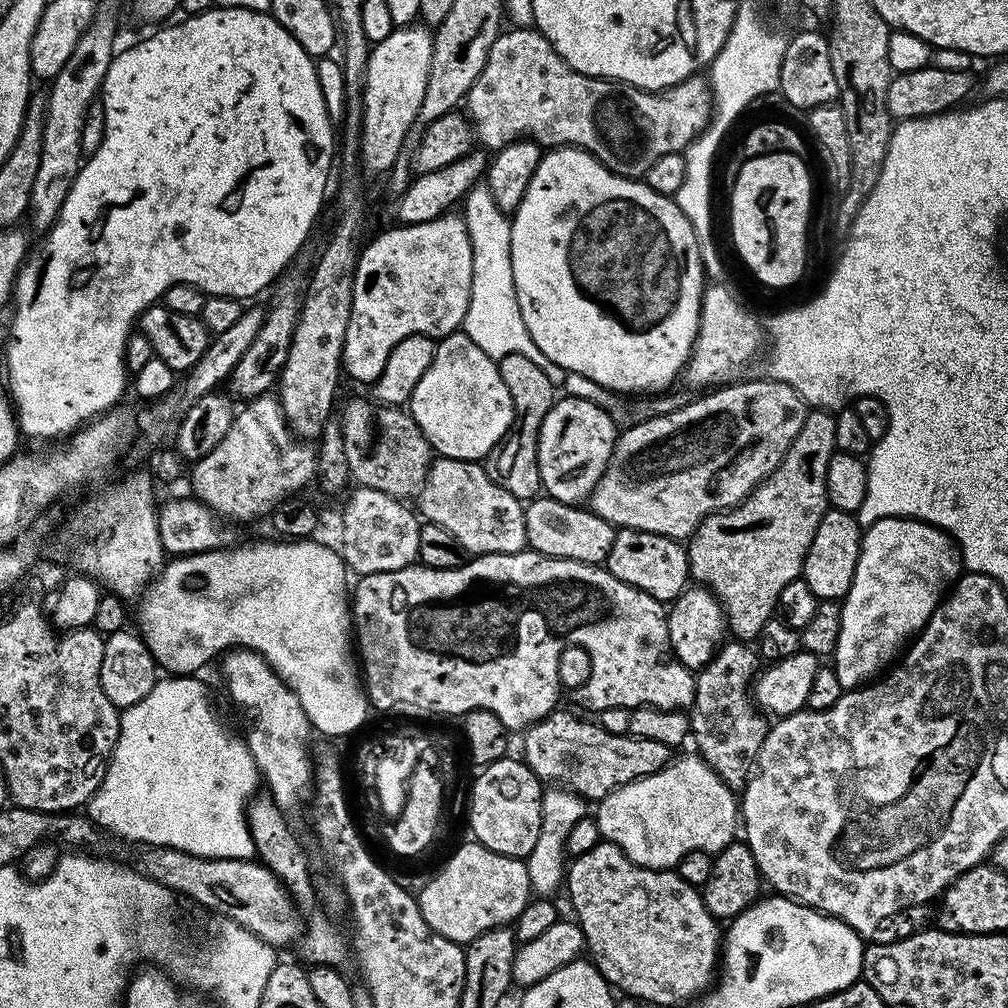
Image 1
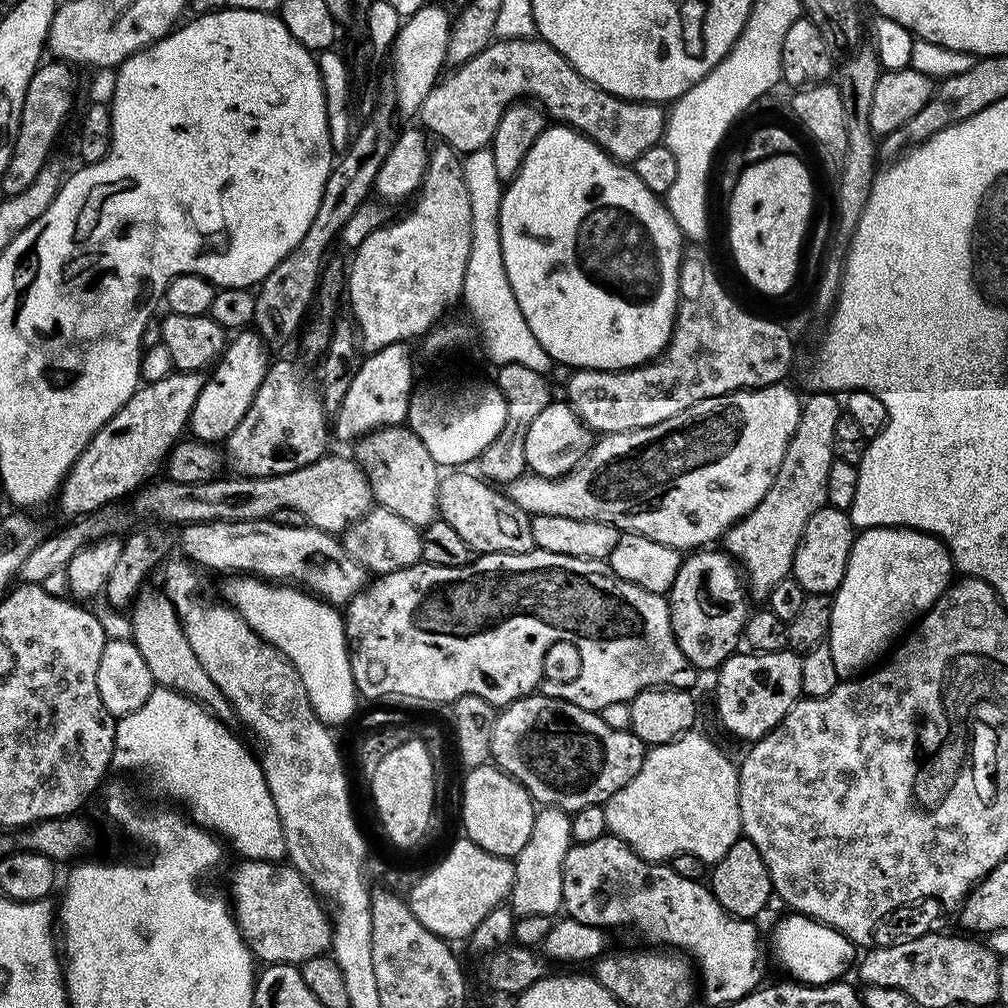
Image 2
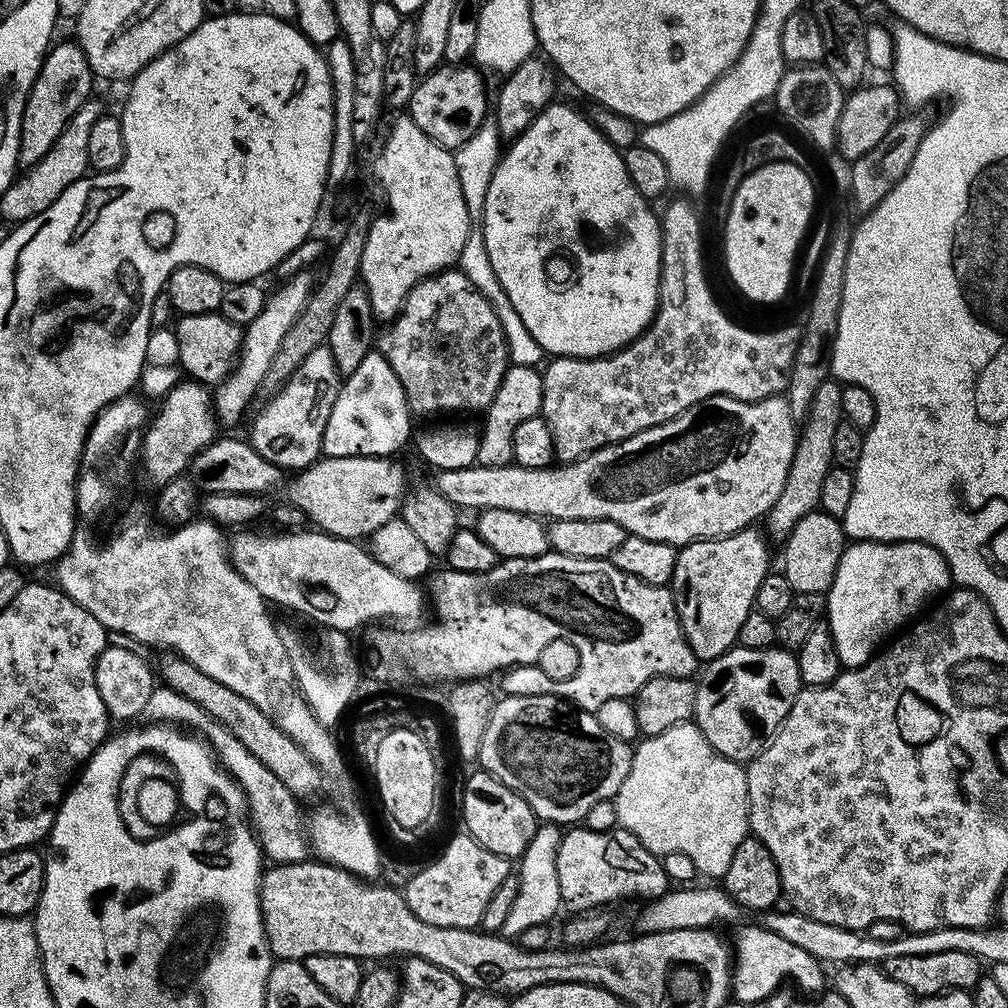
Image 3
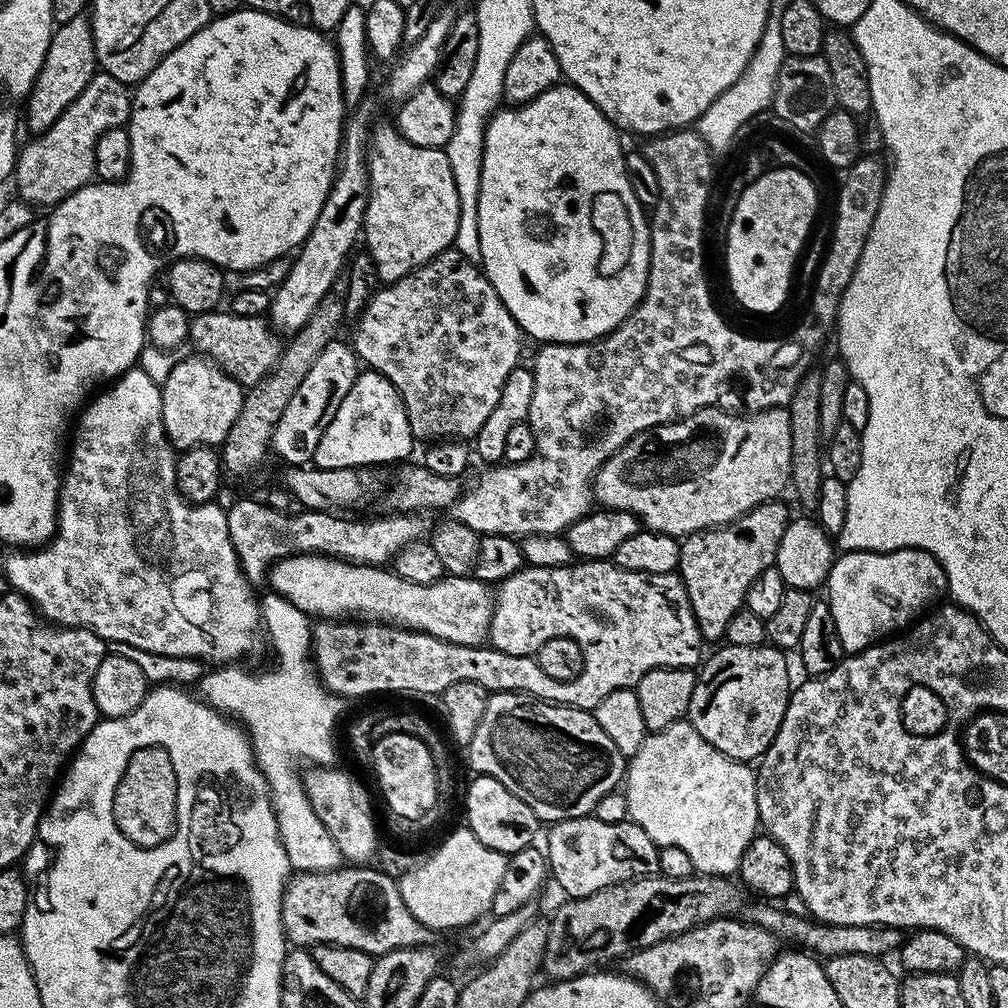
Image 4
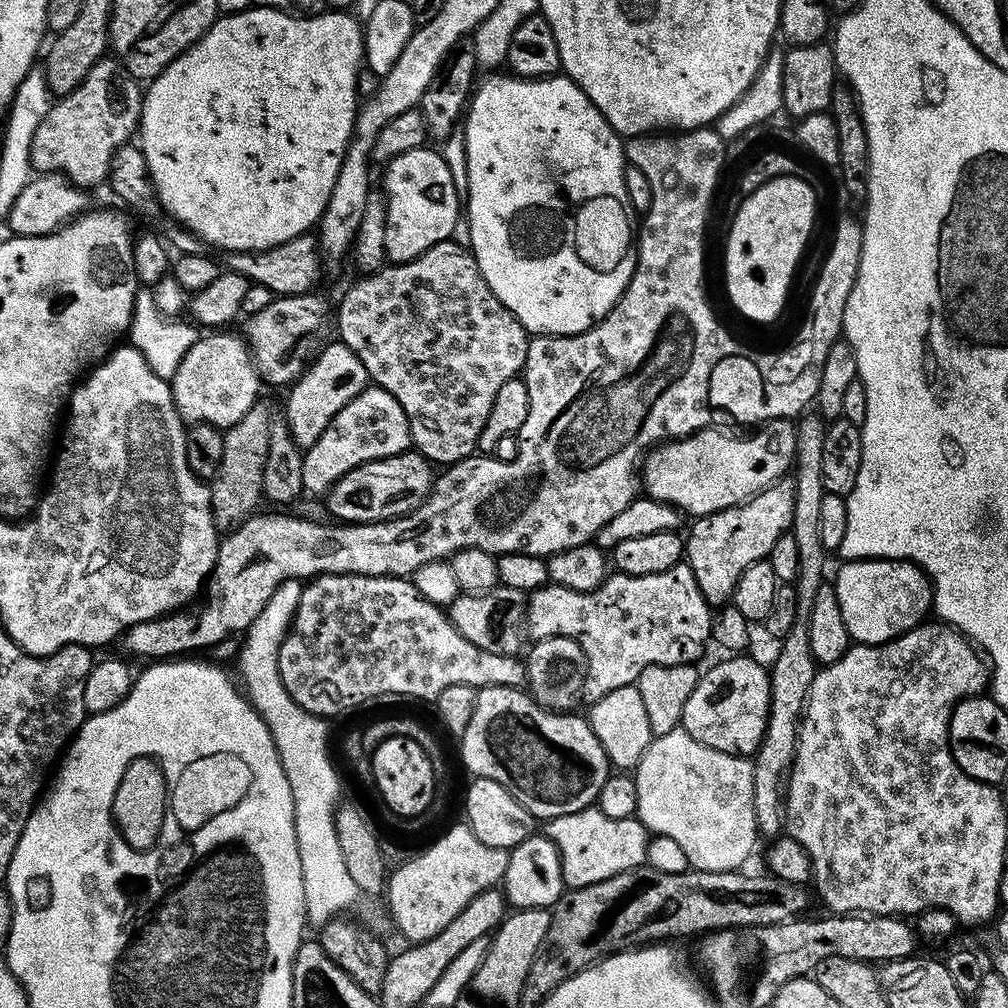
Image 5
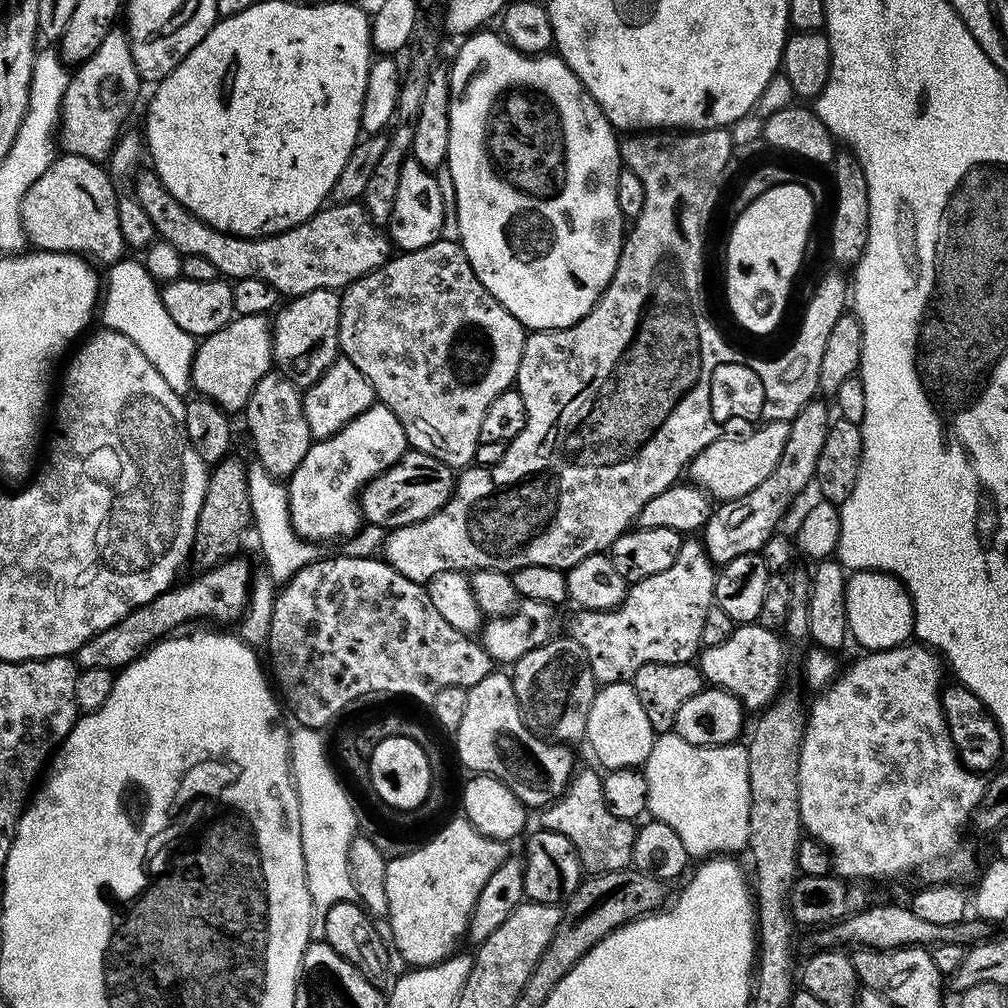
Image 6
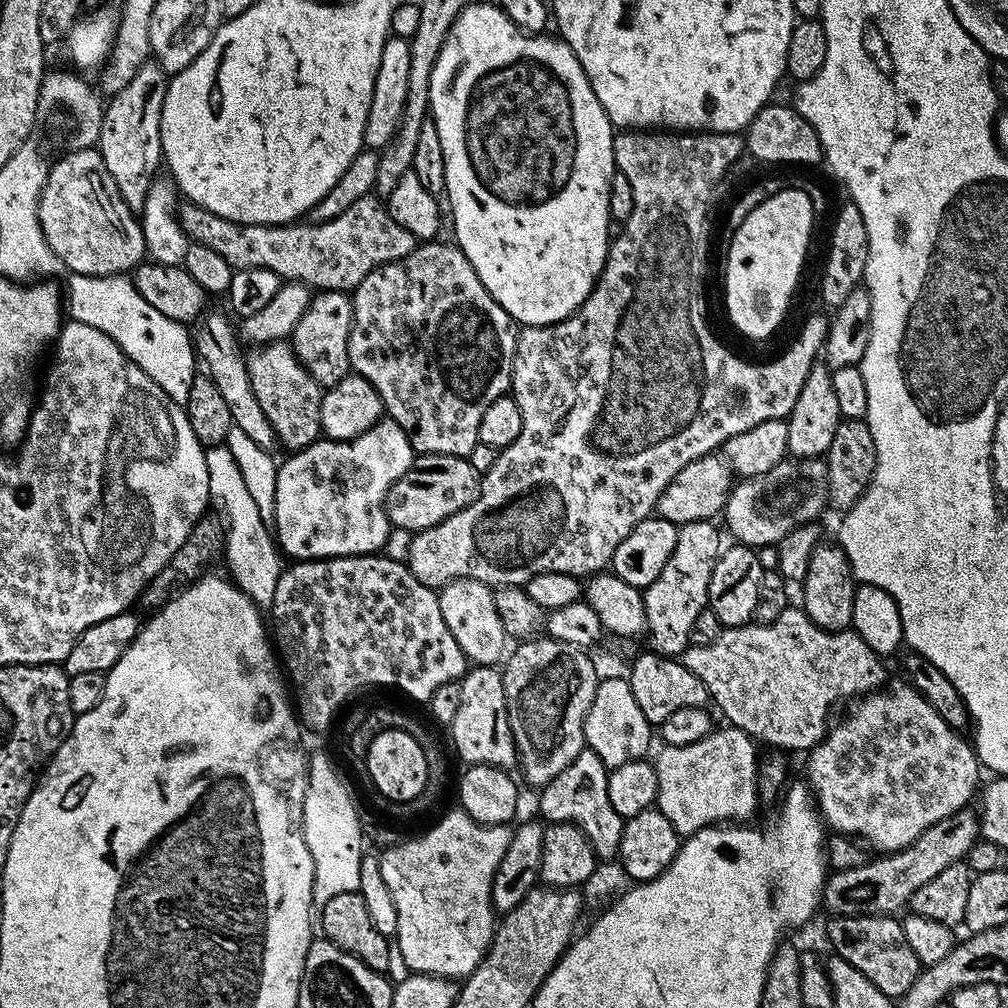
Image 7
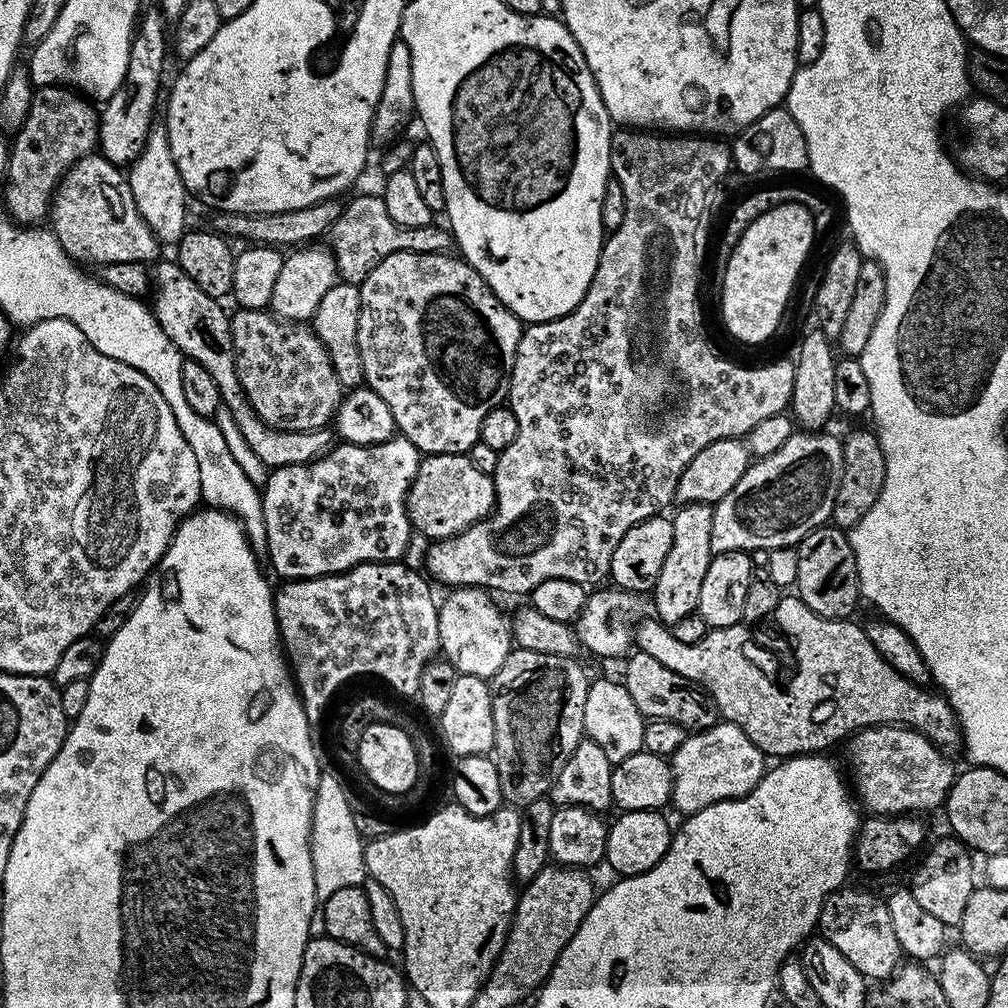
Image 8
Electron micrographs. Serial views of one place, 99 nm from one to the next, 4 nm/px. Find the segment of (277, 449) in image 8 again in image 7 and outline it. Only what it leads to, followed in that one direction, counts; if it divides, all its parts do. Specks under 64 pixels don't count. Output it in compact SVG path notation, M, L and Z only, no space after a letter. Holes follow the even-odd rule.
M208 310L201 315L195 325L197 328L196 332L194 328L194 347L199 363L222 394L223 401L227 403L233 425L241 429L258 446L272 450L278 444L276 431L270 426L270 418L262 414L262 406L258 406L258 398L254 398L254 386L250 386L248 361L245 353L243 351L240 353L241 345L238 343L237 329L234 324L231 324L233 321L225 316L220 312Z

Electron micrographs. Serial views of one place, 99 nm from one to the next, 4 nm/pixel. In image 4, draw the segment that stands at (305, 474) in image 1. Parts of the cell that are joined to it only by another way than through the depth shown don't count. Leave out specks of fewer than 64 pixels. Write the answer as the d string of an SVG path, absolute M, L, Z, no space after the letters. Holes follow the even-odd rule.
M337 338L318 354L318 362L310 366L310 374L302 386L298 386L294 398L290 398L290 406L282 410L282 418L278 418L278 426L274 426L271 451L277 452L288 466L308 466L312 464L314 450L318 450L318 441L322 439L322 430L330 426L338 406L342 406L342 398L350 394L350 386L354 386L358 375L358 357L343 339Z

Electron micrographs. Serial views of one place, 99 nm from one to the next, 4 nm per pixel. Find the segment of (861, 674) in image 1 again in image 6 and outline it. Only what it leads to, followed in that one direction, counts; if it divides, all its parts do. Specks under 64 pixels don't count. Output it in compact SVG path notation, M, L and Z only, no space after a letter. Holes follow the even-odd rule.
M856 570L848 576L846 586L846 618L848 619L848 631L851 639L861 644L861 649L870 652L881 652L887 648L899 648L901 644L909 643L914 633L914 606L906 586L896 576L889 572L870 572Z

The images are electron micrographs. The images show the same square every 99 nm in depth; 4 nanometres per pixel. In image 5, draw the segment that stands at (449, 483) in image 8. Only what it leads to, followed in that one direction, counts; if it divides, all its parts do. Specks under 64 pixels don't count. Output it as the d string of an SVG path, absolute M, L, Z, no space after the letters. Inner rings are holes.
M409 450L371 460L362 466L354 466L354 470L328 485L327 515L346 524L377 524L393 520L422 506L424 499L432 493L433 483L433 465L421 452Z

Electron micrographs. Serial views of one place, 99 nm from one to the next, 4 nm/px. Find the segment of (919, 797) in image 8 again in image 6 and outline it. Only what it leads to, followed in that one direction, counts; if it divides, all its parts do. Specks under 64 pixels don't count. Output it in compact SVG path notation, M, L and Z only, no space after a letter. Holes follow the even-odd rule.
M909 642L906 644L901 644L899 648L887 648L881 652L870 652L865 651L864 656L860 656L848 669L841 671L837 675L836 679L828 685L827 688L823 689L819 693L820 696L817 698L813 704L810 704L810 711L806 716L806 723L804 725L804 741L802 742L802 758L800 759L800 769L798 770L798 802L800 803L800 823L802 825L803 831L807 833L809 837L818 842L822 842L828 848L828 852L832 856L832 872L835 875L849 881L849 882L873 882L872 880L892 880L895 876L904 876L907 872L913 872L918 879L924 880L920 882L927 882L928 884L943 884L945 882L956 882L961 878L959 876L964 876L972 868L972 848L970 845L964 841L964 827L967 829L970 824L970 817L972 812L978 806L978 802L982 798L984 793L984 785L986 783L985 777L983 775L977 774L975 772L969 772L967 768L961 764L960 759L956 756L956 751L952 745L952 739L948 733L948 727L946 726L946 718L944 717L944 711L940 705L940 694L942 691L942 683L940 684L940 679L943 678L944 672L946 676L946 668L942 663L941 657L937 655L933 649L927 646L921 646L916 642Z

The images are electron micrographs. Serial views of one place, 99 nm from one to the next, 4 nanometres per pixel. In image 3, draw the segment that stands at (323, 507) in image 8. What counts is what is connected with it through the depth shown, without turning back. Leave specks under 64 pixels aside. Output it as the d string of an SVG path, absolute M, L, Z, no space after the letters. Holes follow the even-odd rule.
M378 350L370 351L354 374L343 377L338 398L330 410L326 430L322 434L321 453L334 458L351 456L395 457L396 451L413 435L413 417L408 411L408 399L398 382L398 374L390 370L390 362Z

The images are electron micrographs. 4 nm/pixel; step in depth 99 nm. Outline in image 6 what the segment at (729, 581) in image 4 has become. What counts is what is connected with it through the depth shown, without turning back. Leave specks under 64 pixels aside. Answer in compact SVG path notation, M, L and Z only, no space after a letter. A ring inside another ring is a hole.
M814 398L789 423L786 446L782 446L782 458L766 482L758 482L750 494L742 494L713 507L710 518L702 529L702 543L713 565L722 566L742 554L760 552L764 543L781 527L780 519L783 518L784 511L795 502L796 495L807 484L809 487L815 481L818 454L822 454L830 423L828 408L823 402L825 403L823 399Z

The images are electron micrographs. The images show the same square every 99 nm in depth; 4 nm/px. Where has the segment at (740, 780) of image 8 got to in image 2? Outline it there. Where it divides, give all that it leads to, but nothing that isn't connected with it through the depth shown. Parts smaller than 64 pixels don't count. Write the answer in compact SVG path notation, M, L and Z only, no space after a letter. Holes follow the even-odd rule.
M693 730L669 744L657 744L649 747L638 774L634 774L634 778L630 778L630 782L626 786L622 786L622 790L618 790L618 794L609 798L607 804L604 805L604 813L606 814L608 832L618 837L622 842L626 842L628 847L644 860L668 862L673 856L681 856L685 852L686 854L694 854L704 865L711 866L717 864L722 858L722 854L726 854L726 850L730 850L730 846L734 846L734 842L741 839L742 836L740 827L740 773L737 765L728 761L727 754L710 737L703 736L700 730Z

